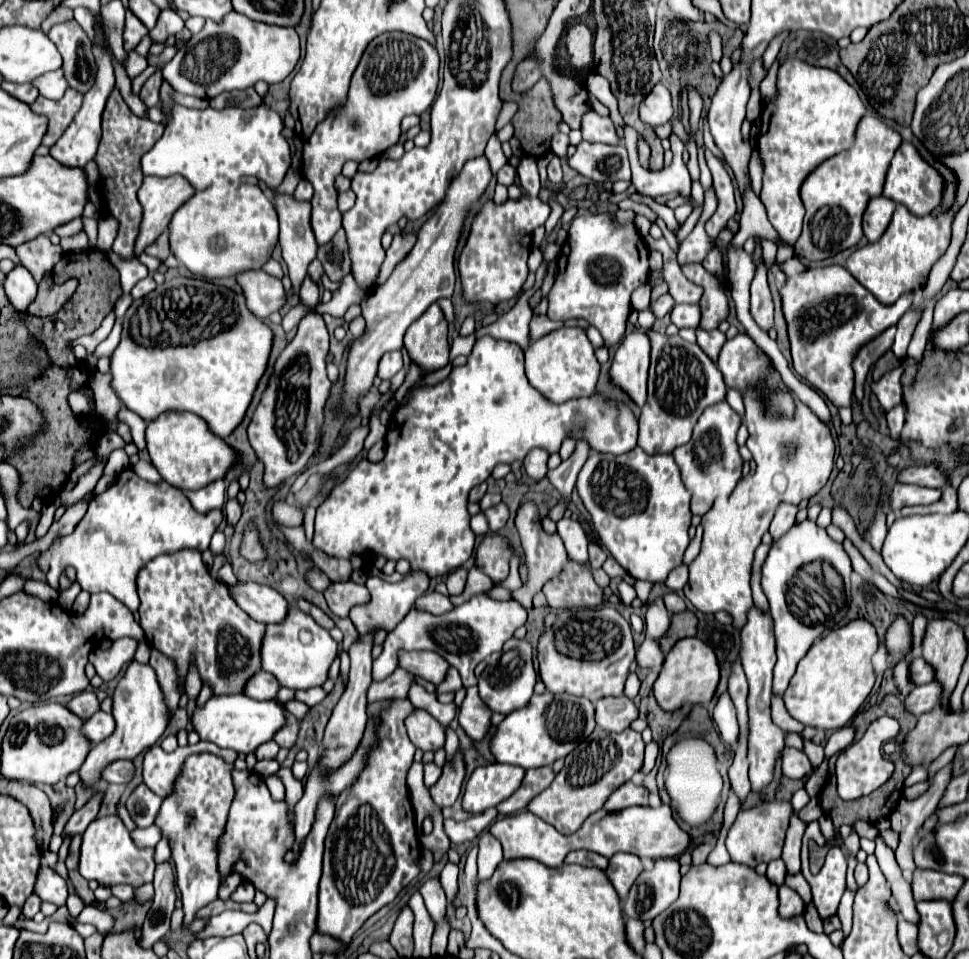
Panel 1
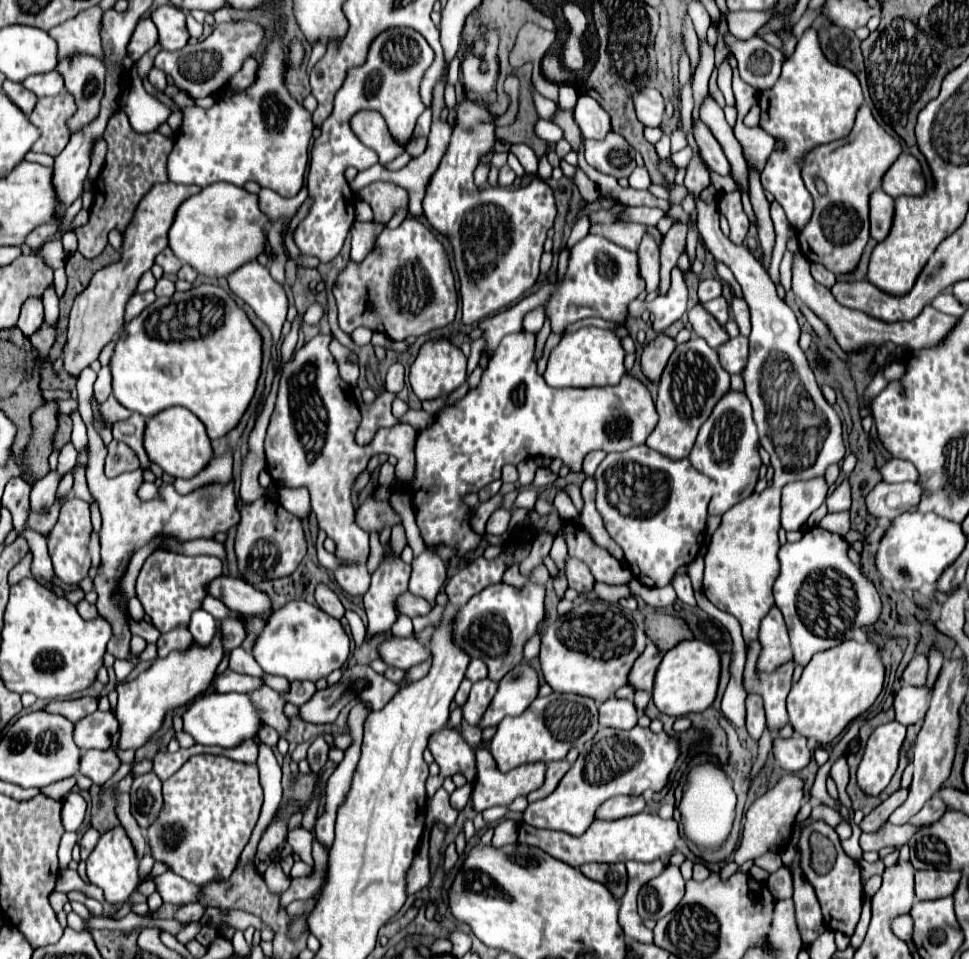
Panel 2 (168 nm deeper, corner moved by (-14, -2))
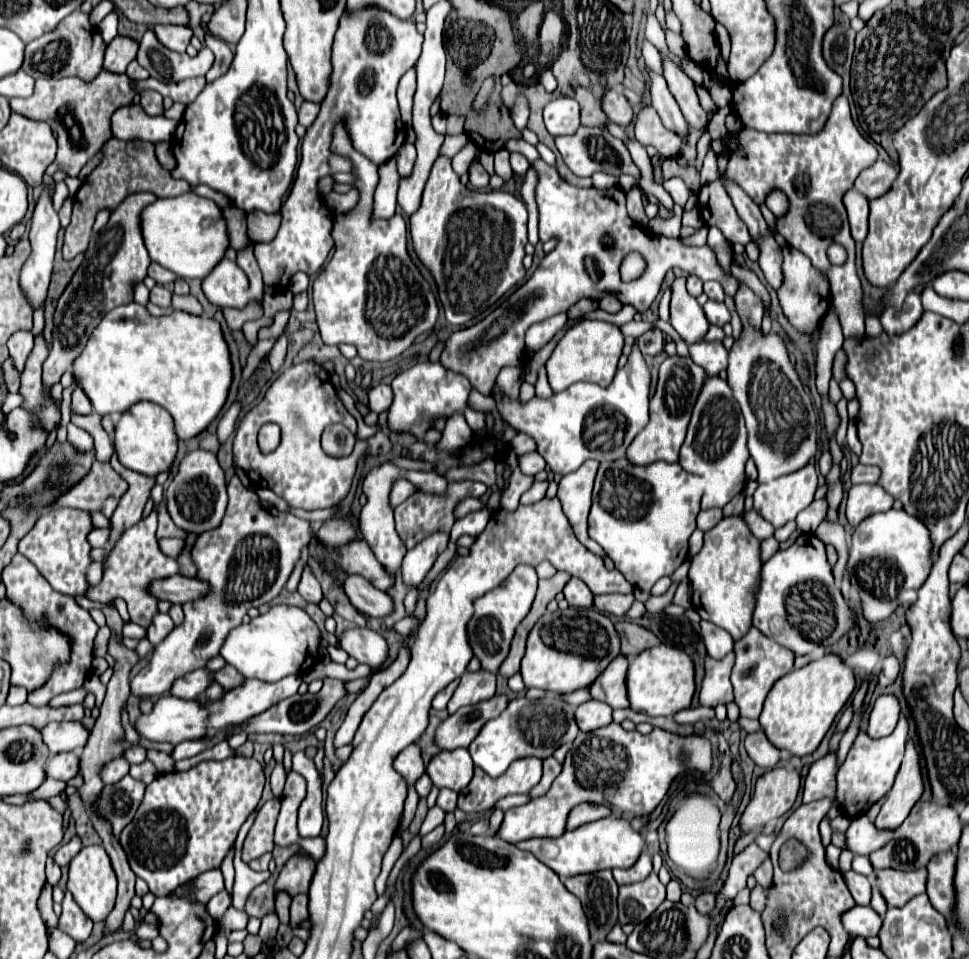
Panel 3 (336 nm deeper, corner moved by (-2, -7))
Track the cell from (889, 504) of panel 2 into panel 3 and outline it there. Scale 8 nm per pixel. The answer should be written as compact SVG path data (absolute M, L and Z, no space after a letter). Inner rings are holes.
M852 485L848 493L848 507L846 507L846 517L852 527L860 525L866 517L878 513L878 511L888 511L894 505L894 497L886 493L886 489L880 489L880 485Z

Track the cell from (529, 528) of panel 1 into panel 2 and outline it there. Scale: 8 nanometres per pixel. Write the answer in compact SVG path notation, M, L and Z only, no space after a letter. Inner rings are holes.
M568 558L568 562L566 562L566 578L568 578L570 588L574 588L578 594L594 590L596 580L594 580L590 568L580 560Z

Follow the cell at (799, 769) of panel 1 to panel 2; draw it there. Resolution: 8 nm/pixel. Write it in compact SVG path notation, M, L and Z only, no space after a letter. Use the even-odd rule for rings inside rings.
M794 734L790 738L774 738L772 754L780 768L786 772L798 772L810 762L810 750L806 746L806 738Z

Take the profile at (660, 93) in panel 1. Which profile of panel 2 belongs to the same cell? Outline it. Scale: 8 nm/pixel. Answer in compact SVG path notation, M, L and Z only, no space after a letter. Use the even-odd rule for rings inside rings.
M644 86L634 96L634 110L644 126L660 126L664 116L664 98L656 88Z

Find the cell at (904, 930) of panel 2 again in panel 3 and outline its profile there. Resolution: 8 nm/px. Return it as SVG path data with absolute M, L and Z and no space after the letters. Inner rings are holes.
M856 905L842 915L842 923L848 933L860 937L878 937L882 927L882 917L870 905Z

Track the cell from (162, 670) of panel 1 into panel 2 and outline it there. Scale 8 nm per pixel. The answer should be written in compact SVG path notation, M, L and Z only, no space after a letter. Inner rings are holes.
M178 624L176 628L172 628L170 632L162 634L158 640L158 656L166 656L172 650L182 650L188 648L192 644L192 634L188 632L186 624Z

